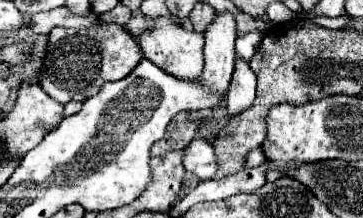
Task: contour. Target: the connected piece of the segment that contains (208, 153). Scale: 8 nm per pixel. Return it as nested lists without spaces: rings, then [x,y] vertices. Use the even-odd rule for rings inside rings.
[[[203,138],[191,140],[191,144],[185,148],[183,166],[201,180],[213,178],[217,172],[217,156],[213,152],[213,146]]]

